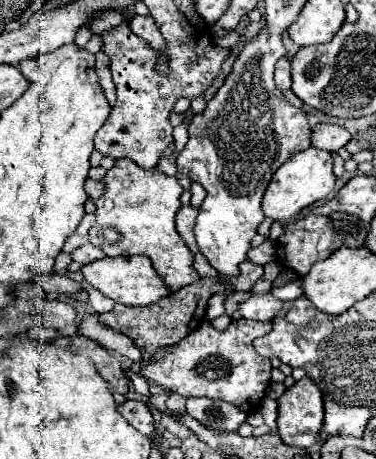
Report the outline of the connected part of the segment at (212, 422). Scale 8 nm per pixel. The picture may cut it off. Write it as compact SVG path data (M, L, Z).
M191 397L187 399L187 413L205 427L215 427L221 431L237 431L241 423L245 423L247 415L243 415L231 403L223 403L219 399L207 397Z

